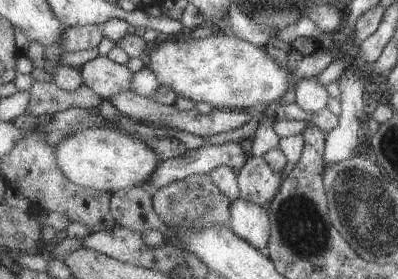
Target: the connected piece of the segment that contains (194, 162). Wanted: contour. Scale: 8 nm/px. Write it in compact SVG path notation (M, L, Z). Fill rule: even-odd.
M242 143L213 144L198 150L187 150L181 157L163 161L146 185L161 189L193 174L209 174L219 165L240 172L247 165L246 150L247 145Z

